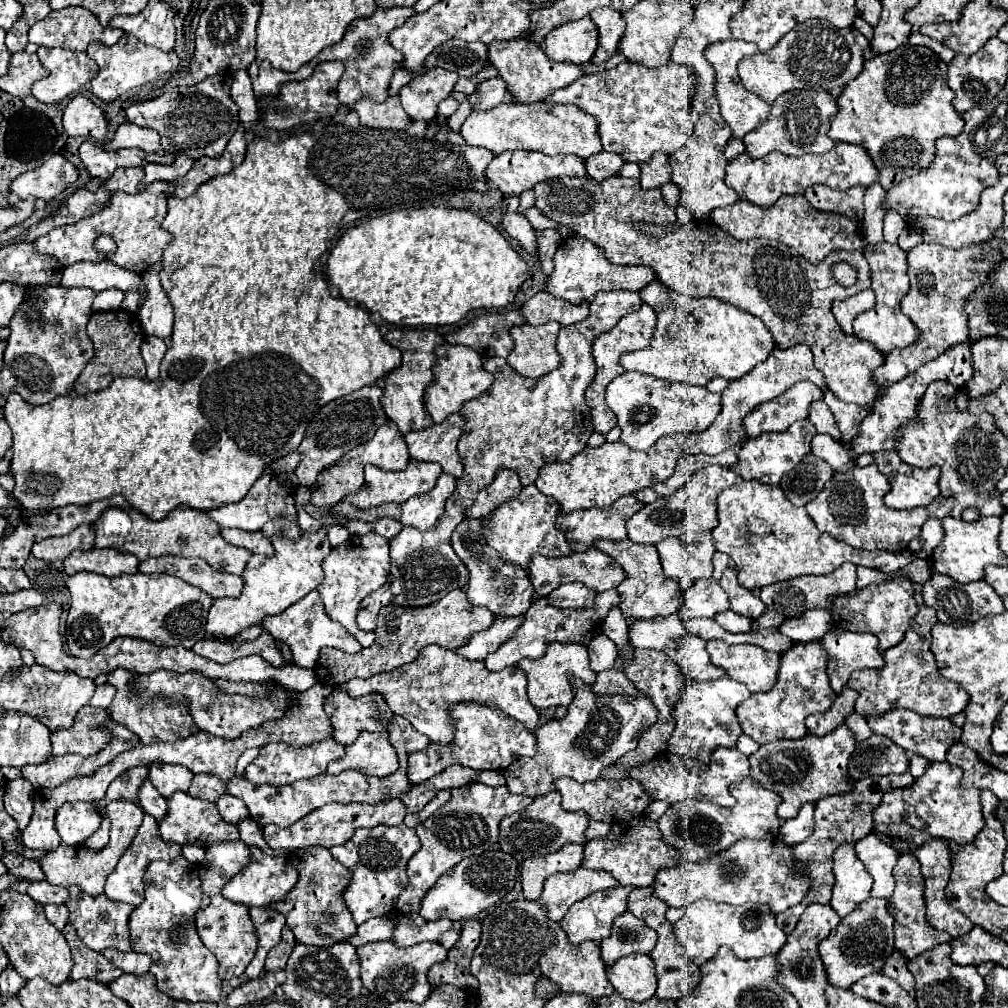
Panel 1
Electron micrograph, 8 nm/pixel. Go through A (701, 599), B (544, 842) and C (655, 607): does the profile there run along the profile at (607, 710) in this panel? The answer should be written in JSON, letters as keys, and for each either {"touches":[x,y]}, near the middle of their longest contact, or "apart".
{"A":"apart","B":{"touches":[544,794]},"C":"apart"}

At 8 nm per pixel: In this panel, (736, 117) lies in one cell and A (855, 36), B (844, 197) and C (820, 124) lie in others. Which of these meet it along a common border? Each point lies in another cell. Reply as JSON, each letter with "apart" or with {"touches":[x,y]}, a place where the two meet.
{"A":{"touches":[743,83]},"B":"apart","C":{"touches":[760,122]}}

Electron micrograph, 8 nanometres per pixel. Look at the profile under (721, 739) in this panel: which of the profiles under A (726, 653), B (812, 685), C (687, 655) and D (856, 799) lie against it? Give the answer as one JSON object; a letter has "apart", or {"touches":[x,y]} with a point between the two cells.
{"A":{"touches":[740,682]},"B":{"touches":[735,713]},"C":{"touches":[705,680]},"D":"apart"}

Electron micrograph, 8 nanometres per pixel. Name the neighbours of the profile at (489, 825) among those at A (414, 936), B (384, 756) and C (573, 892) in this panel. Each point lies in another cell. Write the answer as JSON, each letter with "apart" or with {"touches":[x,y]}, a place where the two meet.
{"A":{"touches":[408,912]},"B":"apart","C":"apart"}

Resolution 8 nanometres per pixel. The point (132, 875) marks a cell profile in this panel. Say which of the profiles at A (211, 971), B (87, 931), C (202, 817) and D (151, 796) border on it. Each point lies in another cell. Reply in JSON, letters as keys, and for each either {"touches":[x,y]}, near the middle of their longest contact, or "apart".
{"A":{"touches":[145,871]},"B":{"touches":[118,901]},"C":{"touches":[163,838]},"D":{"touches":[151,815]}}

